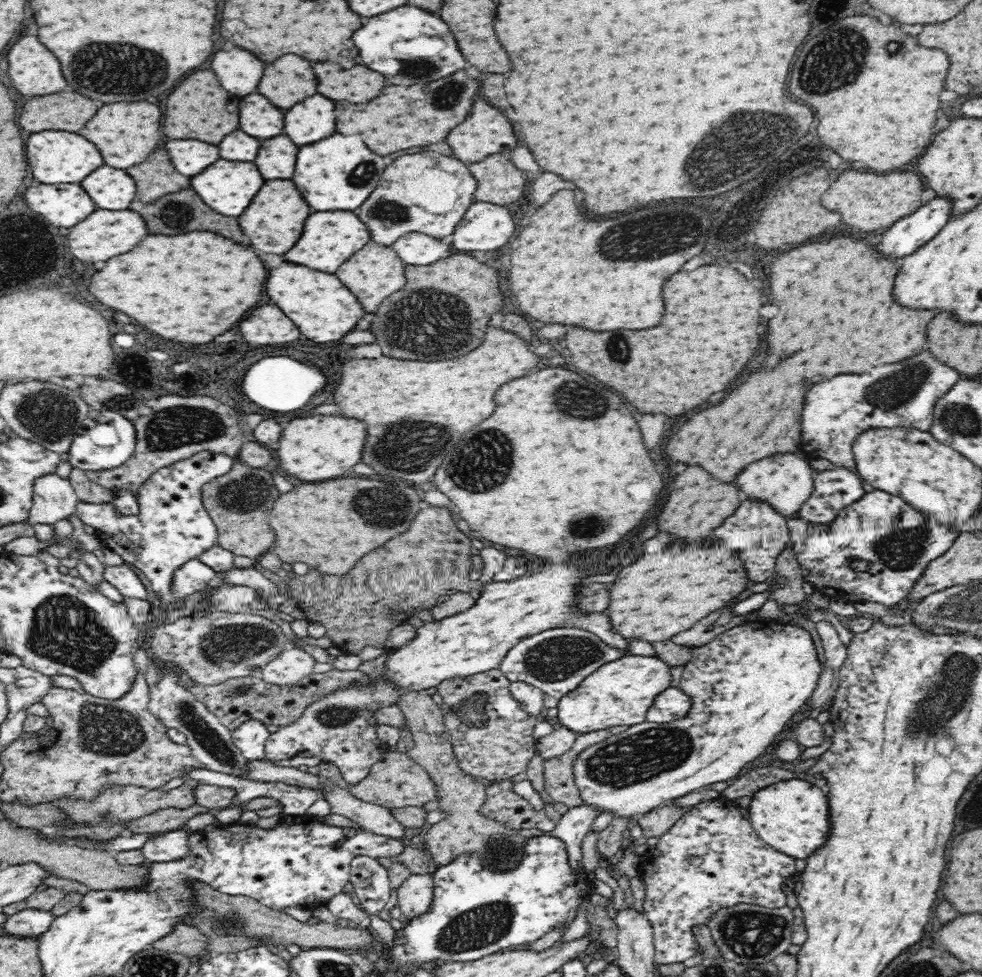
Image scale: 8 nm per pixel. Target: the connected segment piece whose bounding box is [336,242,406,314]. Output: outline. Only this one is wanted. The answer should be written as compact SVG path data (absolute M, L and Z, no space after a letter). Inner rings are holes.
M368 242L360 252L356 252L348 262L344 262L336 274L344 282L344 286L348 286L354 292L354 296L362 302L368 314L374 314L384 298L398 292L406 284L404 262L392 248L380 246L376 242Z

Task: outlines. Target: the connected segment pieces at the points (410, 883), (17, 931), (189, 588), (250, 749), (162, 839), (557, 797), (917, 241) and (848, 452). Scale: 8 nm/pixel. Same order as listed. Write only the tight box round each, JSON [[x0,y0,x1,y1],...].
[[397,874,432,918],[2,909,54,938],[169,558,217,598],[231,719,270,761],[142,827,189,863],[544,726,626,808],[878,196,954,258],[801,352,960,468]]

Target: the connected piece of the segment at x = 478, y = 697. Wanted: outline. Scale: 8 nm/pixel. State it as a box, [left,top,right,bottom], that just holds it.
[436,668,538,780]

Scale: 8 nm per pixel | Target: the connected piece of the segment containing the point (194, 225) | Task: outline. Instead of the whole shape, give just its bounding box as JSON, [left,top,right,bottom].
[130,190,248,246]

